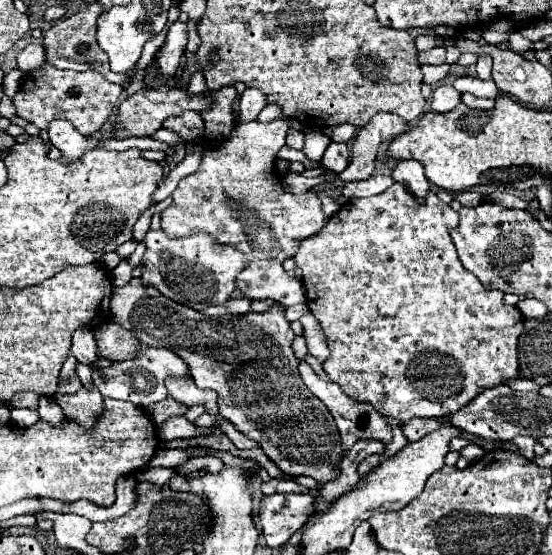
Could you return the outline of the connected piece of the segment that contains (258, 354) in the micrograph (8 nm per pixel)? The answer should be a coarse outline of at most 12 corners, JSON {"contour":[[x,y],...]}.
{"contour":[[140,279],[112,321],[170,347],[288,477],[340,475],[282,305],[204,317]]}

